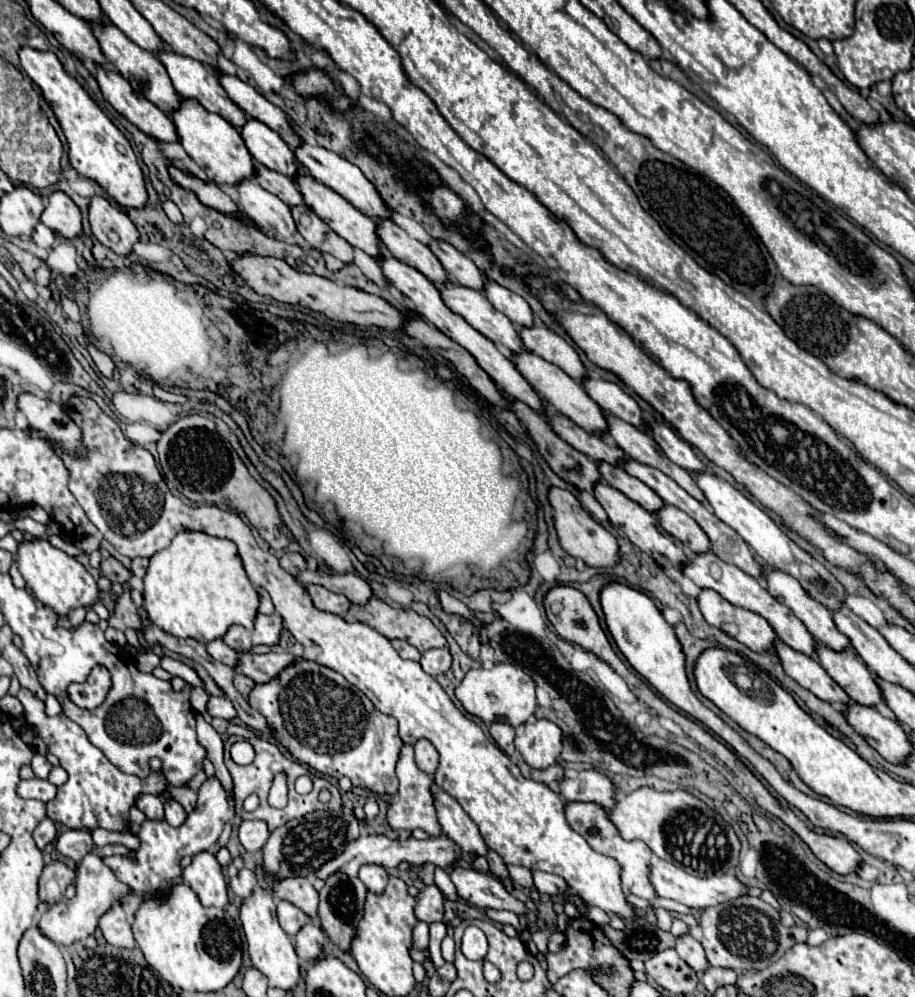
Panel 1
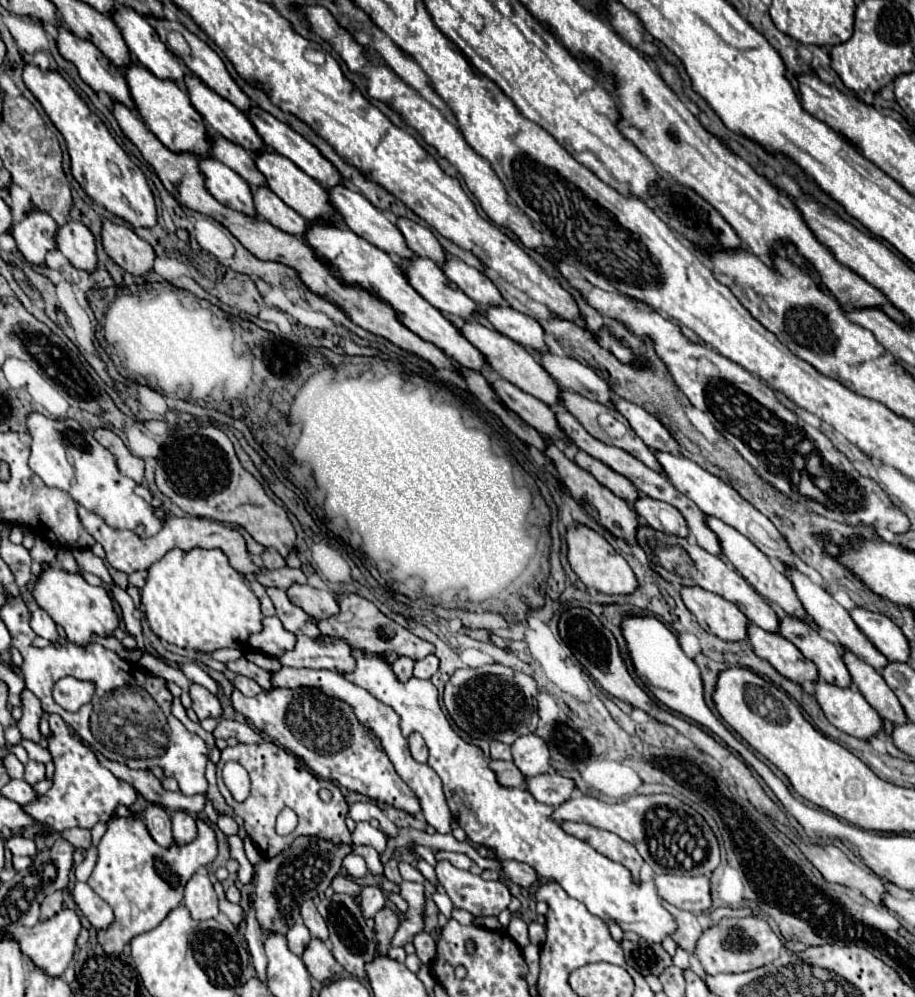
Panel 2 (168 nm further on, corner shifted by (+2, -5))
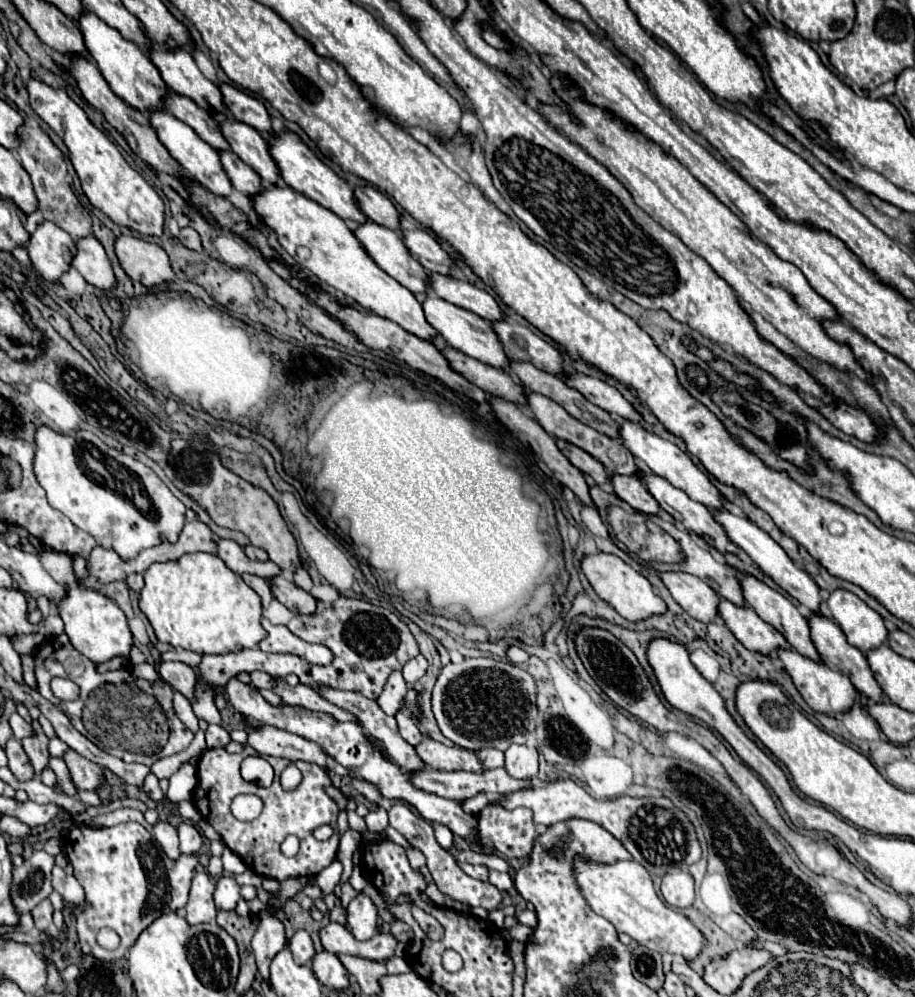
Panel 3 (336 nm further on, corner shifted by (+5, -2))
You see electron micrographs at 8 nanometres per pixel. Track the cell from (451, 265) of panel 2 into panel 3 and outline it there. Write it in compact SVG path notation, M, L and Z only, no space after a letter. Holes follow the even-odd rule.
M414 229L414 231L402 231L402 235L406 241L406 247L410 249L410 255L418 259L428 273L438 271L438 275L452 275L452 269L456 267L454 259L426 231Z

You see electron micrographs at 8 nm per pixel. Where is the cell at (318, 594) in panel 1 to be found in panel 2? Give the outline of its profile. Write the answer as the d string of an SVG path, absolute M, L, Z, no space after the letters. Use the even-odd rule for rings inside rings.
M293 584L287 588L287 596L295 606L299 606L315 620L337 614L337 602L327 590L315 590L307 584Z

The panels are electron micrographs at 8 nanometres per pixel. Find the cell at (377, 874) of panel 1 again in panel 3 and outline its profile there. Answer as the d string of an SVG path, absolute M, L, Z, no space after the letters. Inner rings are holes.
M360 893L356 899L350 901L348 905L348 923L352 927L352 935L358 941L366 941L376 933L376 905L372 899L364 893Z

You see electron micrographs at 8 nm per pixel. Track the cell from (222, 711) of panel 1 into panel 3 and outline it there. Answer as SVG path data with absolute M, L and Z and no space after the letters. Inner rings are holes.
M162 661L158 673L168 685L172 685L174 691L180 691L190 703L194 701L194 687L198 683L198 677L190 665L174 663L174 661Z

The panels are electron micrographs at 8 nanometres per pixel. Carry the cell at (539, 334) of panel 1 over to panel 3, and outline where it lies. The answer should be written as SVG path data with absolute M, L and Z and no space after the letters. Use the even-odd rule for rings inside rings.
M430 275L430 289L436 297L446 299L448 303L454 303L462 309L468 309L486 321L496 323L498 319L502 319L502 309L496 303L496 299L490 293L486 293L462 279Z

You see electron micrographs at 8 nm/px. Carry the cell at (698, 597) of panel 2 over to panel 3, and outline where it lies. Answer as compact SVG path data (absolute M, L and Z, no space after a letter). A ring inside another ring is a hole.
M662 573L660 575L674 601L694 619L702 623L712 623L718 617L720 595L706 585L702 579L690 573Z

